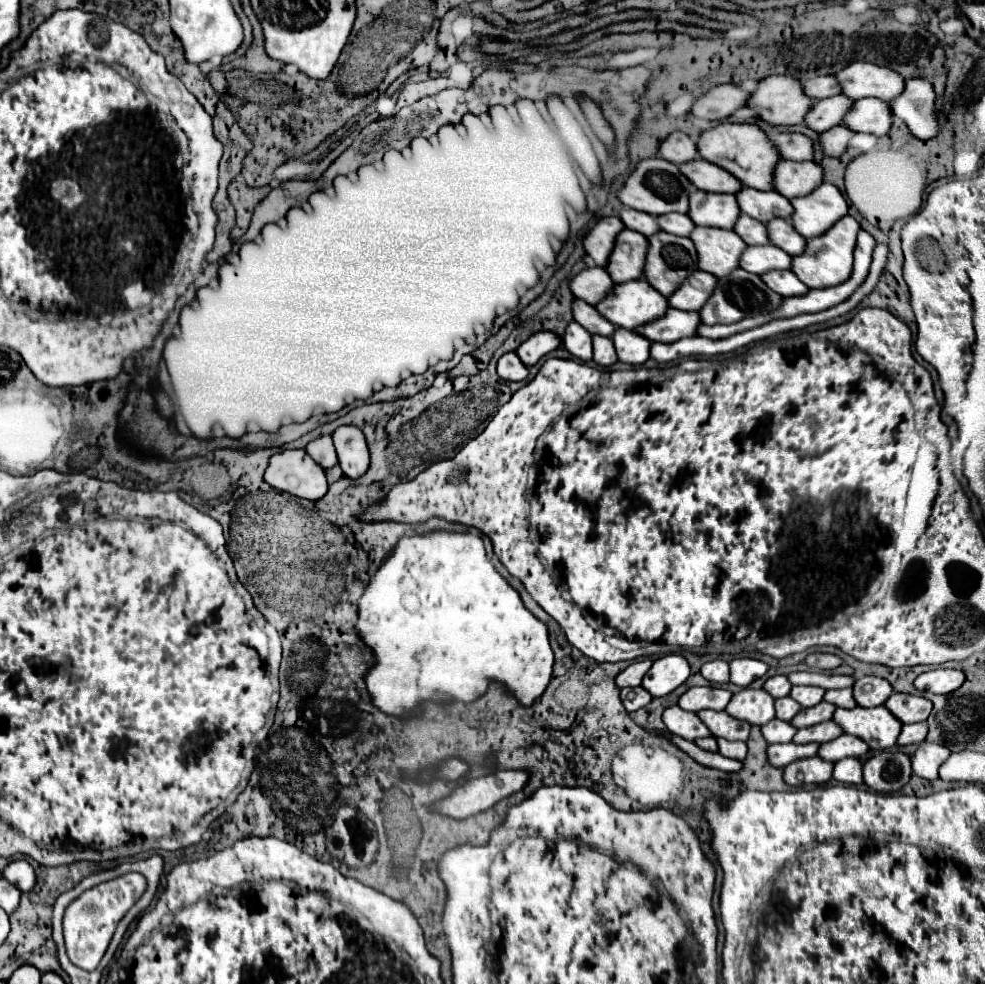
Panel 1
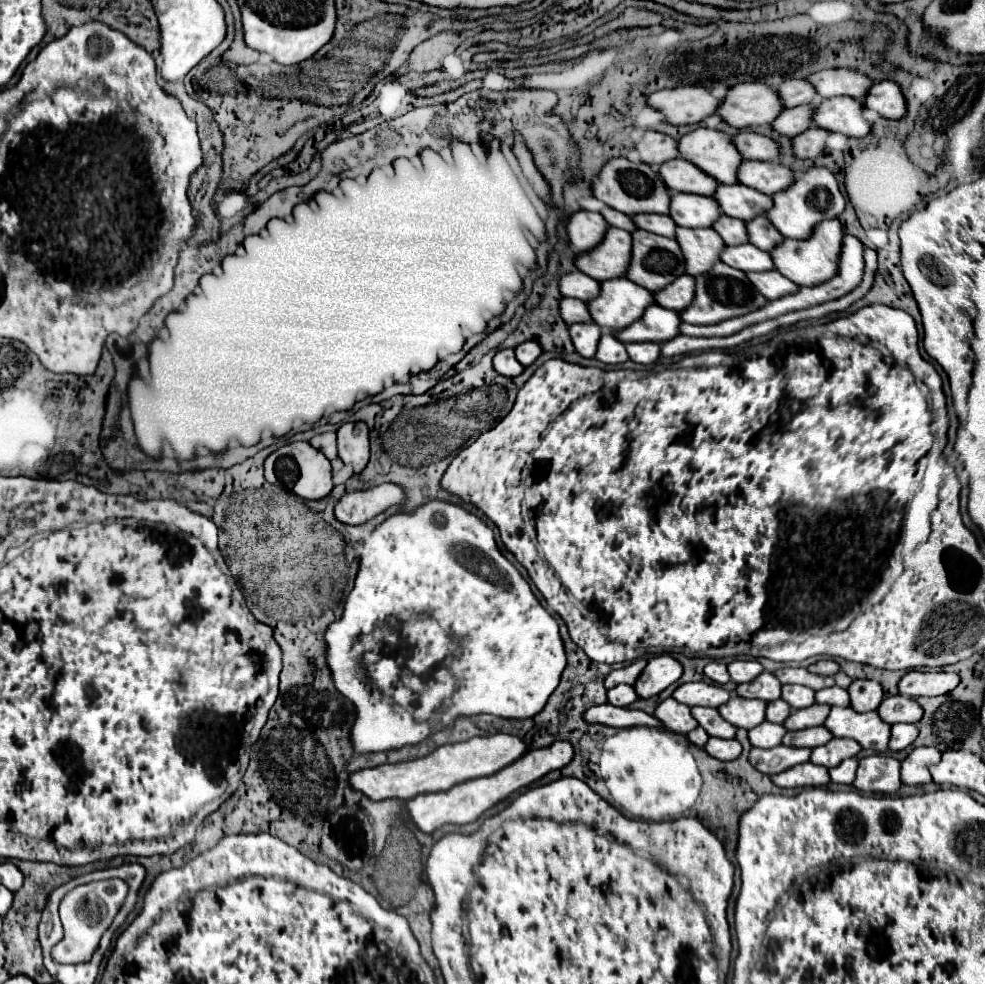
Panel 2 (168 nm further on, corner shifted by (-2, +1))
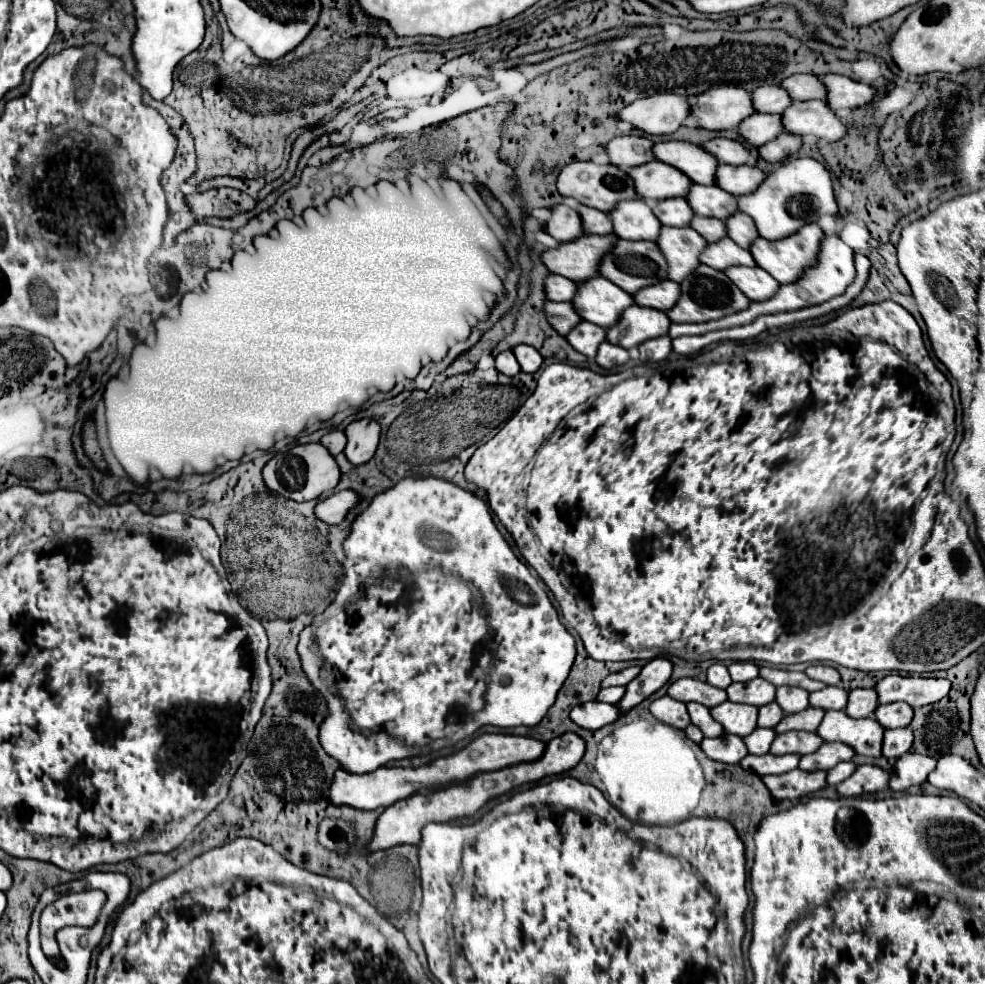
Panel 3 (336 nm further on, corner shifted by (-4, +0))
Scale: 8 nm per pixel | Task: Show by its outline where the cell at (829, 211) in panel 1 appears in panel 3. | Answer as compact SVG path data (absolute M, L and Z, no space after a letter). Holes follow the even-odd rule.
M799 157L781 163L775 171L767 173L763 183L749 195L739 195L739 211L755 219L759 237L763 239L783 239L773 235L791 235L805 223L817 221L821 215L837 215L837 203L833 195L833 185L829 171L809 157Z

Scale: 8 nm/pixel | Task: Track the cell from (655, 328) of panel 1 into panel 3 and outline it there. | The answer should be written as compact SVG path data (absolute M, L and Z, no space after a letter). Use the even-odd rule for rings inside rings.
M631 305L623 311L623 319L619 319L615 327L607 329L607 341L631 349L647 339L667 335L669 325L671 321L663 311Z

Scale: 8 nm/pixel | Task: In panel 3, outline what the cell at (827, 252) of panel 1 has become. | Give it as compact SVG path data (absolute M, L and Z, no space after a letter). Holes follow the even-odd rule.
M807 223L803 225L797 233L779 239L779 241L767 241L767 239L755 239L755 243L751 243L749 251L755 259L755 263L765 269L767 273L771 273L773 279L777 279L781 285L785 283L793 283L803 275L803 269L811 263L815 263L815 255L819 251L819 243L823 239L823 231L817 223Z

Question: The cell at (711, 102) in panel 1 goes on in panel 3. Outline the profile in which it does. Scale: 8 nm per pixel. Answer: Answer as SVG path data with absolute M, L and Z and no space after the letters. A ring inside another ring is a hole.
M657 93L633 101L631 105L623 107L615 117L649 135L669 135L679 129L689 113L691 105L685 97L673 93Z

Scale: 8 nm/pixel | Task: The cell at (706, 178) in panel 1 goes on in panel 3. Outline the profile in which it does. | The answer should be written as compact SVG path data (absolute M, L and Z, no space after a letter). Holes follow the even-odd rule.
M661 161L627 169L627 173L631 175L631 179L635 179L635 191L639 191L641 199L685 197L691 187L691 179L687 179L687 175Z

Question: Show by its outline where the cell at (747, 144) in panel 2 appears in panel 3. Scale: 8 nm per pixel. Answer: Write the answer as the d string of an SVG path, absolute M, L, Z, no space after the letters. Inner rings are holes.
M711 139L707 143L699 143L705 151L711 151L719 159L719 163L729 163L729 165L745 165L749 163L749 151L741 141L731 141L731 139Z

